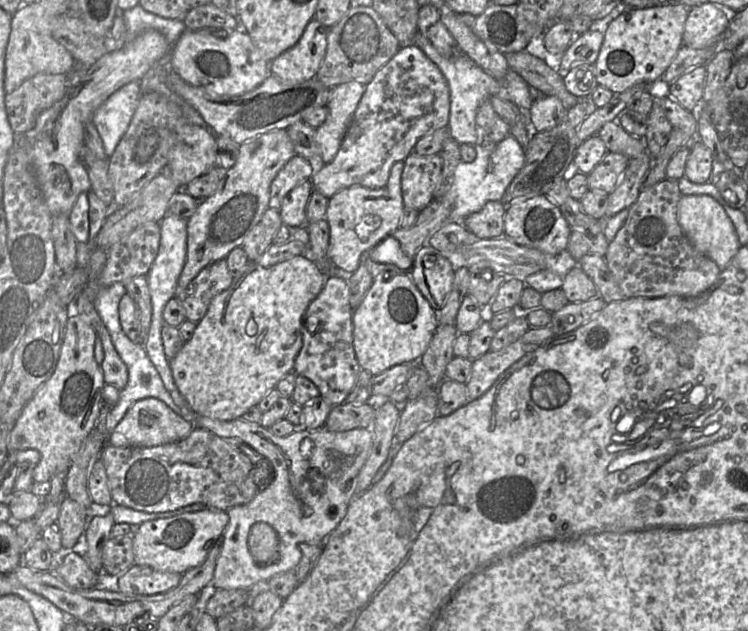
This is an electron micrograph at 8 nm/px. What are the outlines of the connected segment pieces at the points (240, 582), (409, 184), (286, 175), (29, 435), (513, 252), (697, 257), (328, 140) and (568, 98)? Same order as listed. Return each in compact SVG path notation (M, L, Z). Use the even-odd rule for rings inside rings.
M196 415L195 427L206 429L224 440L241 440L266 458L273 468L273 481L268 487L259 491L249 503L232 507L227 511L229 523L221 536L221 551L216 561L211 589L250 589L256 583L268 581L276 574L295 570L302 557L299 547L302 543L322 545L323 551L324 540L339 525L355 497L354 480L365 464L373 444L370 428L356 428L343 432L332 432L325 428L314 431L295 430L286 437L277 437L258 423L241 419L219 421L200 415ZM257 522L270 525L279 537L280 560L276 564L260 567L252 559L248 549L248 534L252 525Z
M413 151L403 162L401 190L404 206L420 212L434 199L434 191L441 182L442 159L439 154L421 156Z
M297 154L293 156L271 183L268 207L279 210L284 197L299 183L311 179L313 174L312 163Z
M78 315L69 317L59 359L53 374L28 401L9 435L7 442L9 453L10 451L27 449L40 453L40 459L32 474L33 481L36 483L50 481L56 472L66 472L67 475L71 458L78 453L86 437L95 429L102 406L101 390L105 385L103 372L94 356L96 339L95 329L85 318Z
M505 235L499 238L478 239L472 244L456 247L455 250L439 251L439 253L449 260L454 271L461 267L490 267L496 272L502 273L506 280L516 278L524 281L531 274L545 269L565 277L570 269L577 266L577 262L572 258L567 249L558 255L549 255L537 249L519 245Z
M664 179L654 186L643 188L613 241L604 259L626 298L664 296L695 297L709 289L721 270L709 257L698 252L683 233L677 218L677 206L682 194L677 180Z
M357 81L330 88L326 104L327 118L316 128L316 142L324 164L330 163L335 158L365 88L365 84Z
M527 50L506 53L505 57L510 70L520 75L530 87L559 98L566 109L581 100L568 91L562 75L540 57Z

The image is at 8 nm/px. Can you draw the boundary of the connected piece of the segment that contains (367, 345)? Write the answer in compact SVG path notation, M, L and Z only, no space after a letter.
M409 273L395 274L389 278L376 277L363 301L353 312L353 347L361 370L377 376L400 364L417 364L425 353L438 326L437 311L421 294Z

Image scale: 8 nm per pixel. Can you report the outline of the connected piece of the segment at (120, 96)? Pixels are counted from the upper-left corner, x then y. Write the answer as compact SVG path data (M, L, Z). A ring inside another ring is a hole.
M130 82L113 92L94 112L92 121L102 139L107 158L112 156L127 130L140 95L140 82Z

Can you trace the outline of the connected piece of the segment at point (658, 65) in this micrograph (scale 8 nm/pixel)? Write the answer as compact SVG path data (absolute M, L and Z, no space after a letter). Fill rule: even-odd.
M669 3L645 8L623 9L602 27L604 39L597 57L595 76L598 85L621 93L637 84L659 81L683 45L688 8Z

